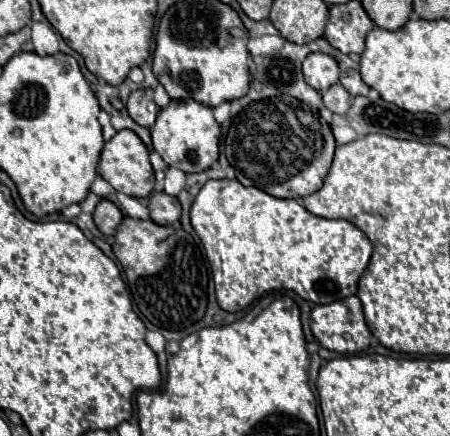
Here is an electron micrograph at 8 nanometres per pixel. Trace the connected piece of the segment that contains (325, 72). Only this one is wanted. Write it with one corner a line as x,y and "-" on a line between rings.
313,52
303,62
305,82
313,86
317,92
325,92
329,86
339,80
339,64
333,56
323,52

